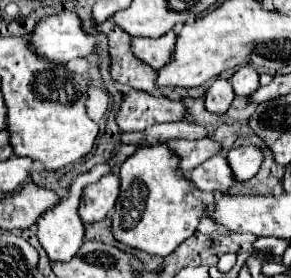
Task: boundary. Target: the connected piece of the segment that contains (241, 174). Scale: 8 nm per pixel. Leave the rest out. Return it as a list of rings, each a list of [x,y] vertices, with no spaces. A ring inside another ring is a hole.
[[[237,147],[237,149],[231,149],[227,155],[227,163],[233,171],[233,179],[243,183],[247,179],[251,179],[253,175],[257,175],[261,163],[263,163],[263,155],[257,147]]]

